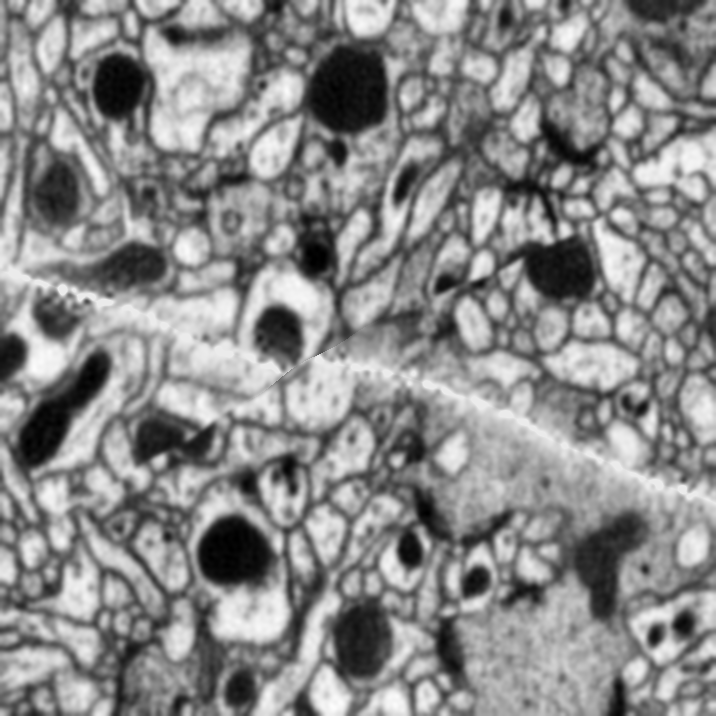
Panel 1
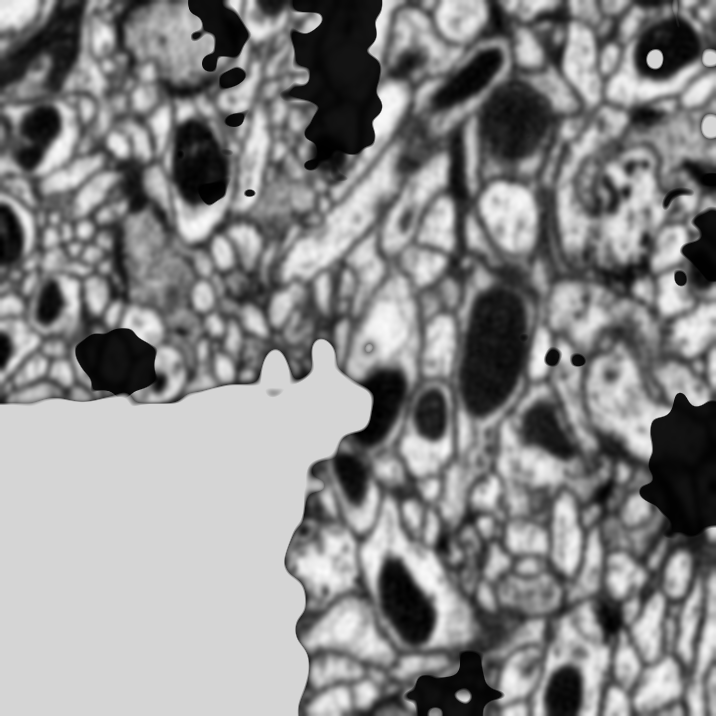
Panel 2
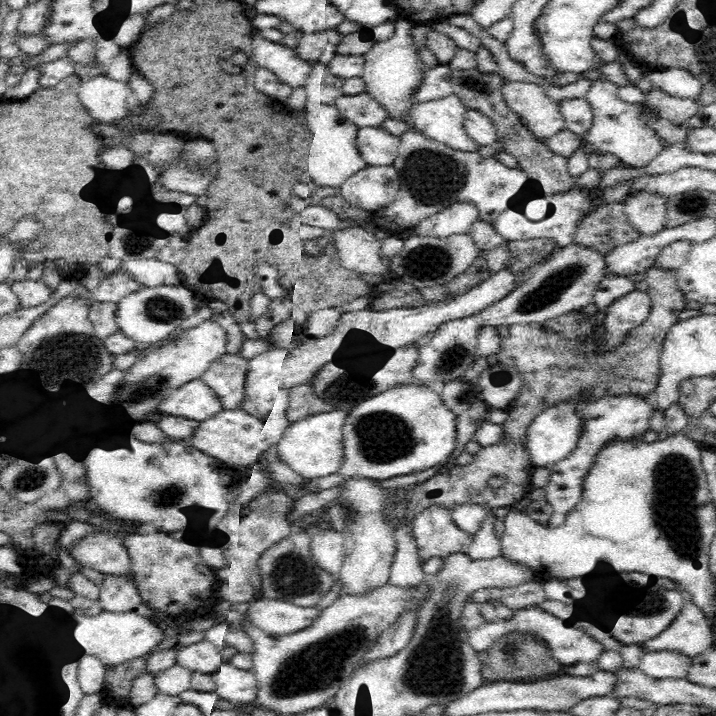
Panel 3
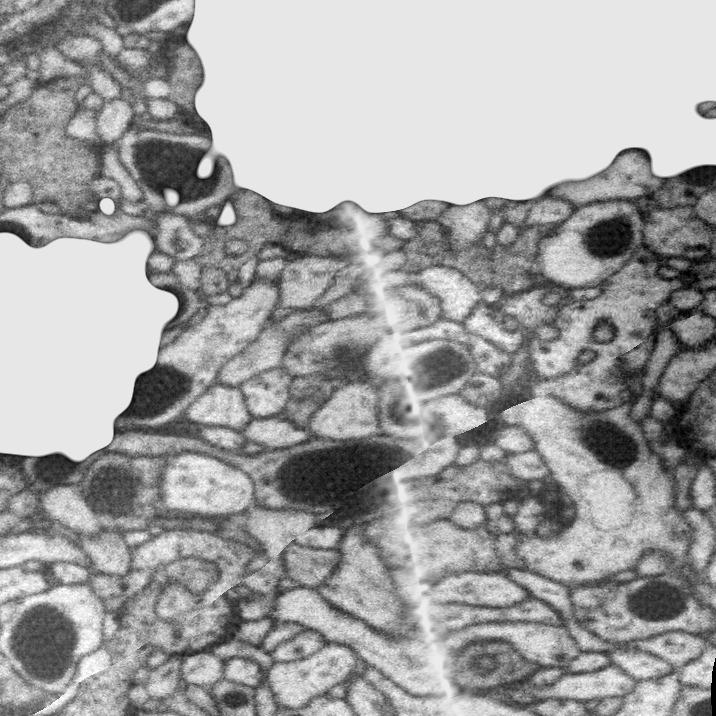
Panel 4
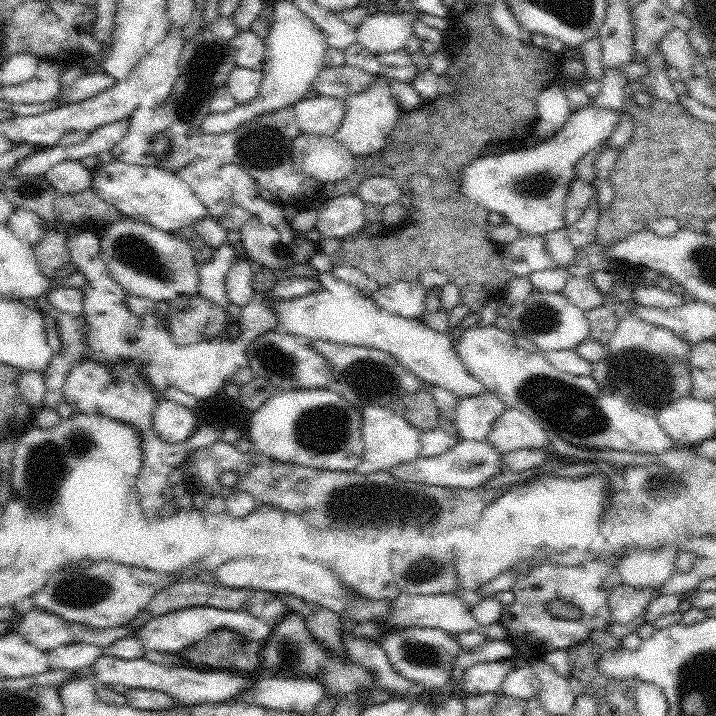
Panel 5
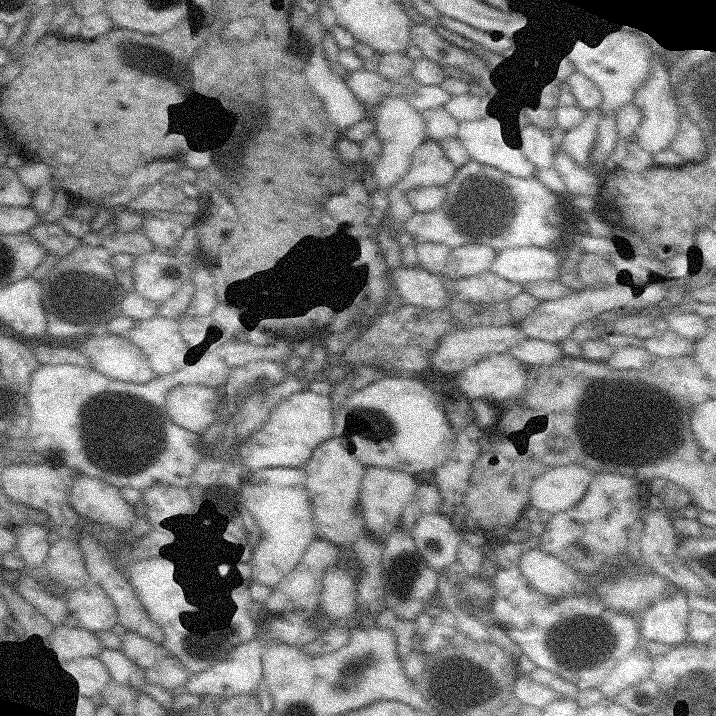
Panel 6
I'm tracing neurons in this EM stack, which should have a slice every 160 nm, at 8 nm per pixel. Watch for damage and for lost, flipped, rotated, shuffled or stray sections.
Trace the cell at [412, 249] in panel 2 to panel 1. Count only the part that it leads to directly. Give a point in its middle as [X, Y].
[349, 497]

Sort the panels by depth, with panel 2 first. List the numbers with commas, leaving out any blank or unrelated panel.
2, 4, 5, 3, 1, 6

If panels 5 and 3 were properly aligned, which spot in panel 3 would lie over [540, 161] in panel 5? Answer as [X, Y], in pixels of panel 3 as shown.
[158, 149]

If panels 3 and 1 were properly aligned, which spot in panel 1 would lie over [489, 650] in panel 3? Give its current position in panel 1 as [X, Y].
[61, 226]

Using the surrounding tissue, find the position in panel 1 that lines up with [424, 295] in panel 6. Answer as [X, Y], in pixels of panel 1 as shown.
[457, 300]

